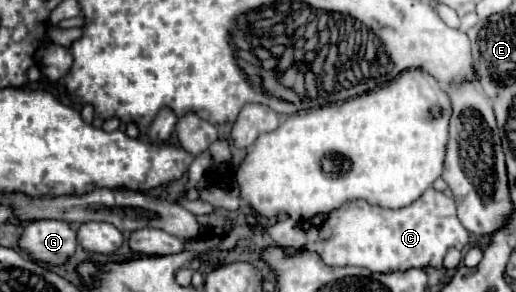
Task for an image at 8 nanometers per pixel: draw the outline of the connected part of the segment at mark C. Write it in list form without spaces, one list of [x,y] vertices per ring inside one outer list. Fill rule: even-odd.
[[[428,189],[420,199],[402,209],[382,209],[364,199],[354,199],[328,215],[304,221],[308,251],[316,251],[326,265],[368,267],[376,273],[408,271],[412,267],[442,267],[448,247],[464,249],[470,233],[456,217],[456,203],[442,191]]]

